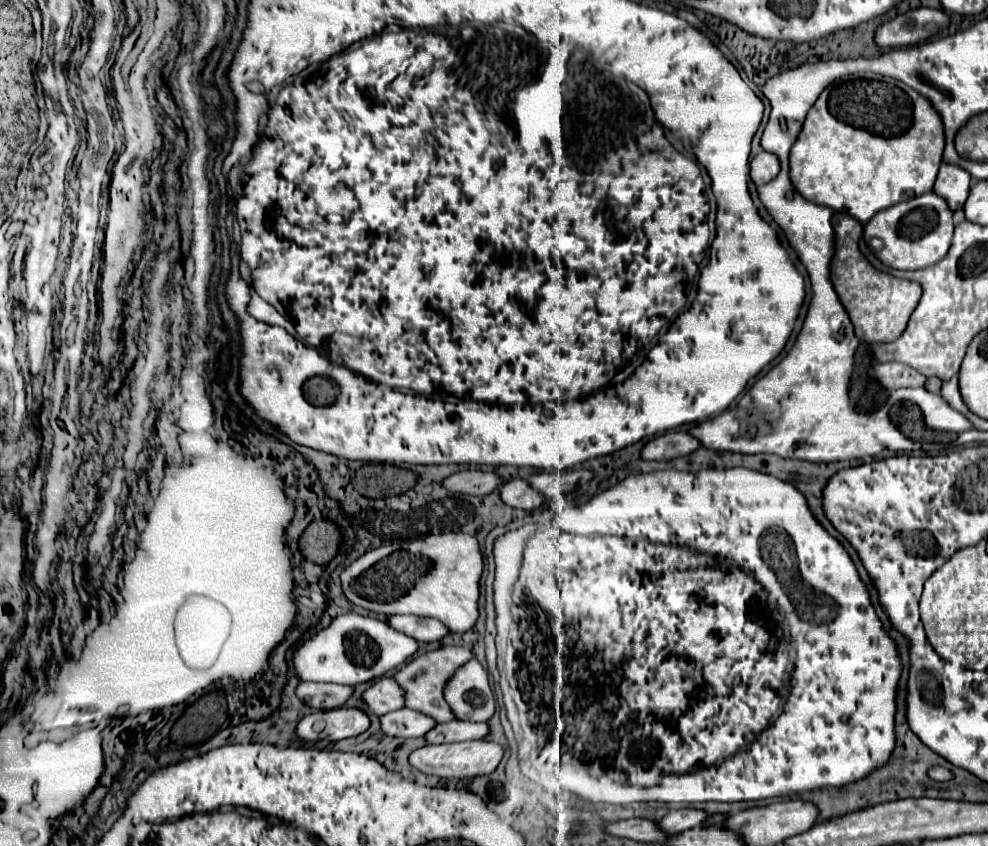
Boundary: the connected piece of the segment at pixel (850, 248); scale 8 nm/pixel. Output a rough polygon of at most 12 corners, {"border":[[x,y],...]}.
{"border":[[833,214],[831,282],[855,336],[893,342],[921,286],[879,272],[863,226]]}

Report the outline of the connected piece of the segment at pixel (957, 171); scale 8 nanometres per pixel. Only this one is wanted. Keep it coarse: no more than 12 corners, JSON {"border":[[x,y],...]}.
{"border":[[941,164],[933,192],[951,210],[963,208],[971,174]]}

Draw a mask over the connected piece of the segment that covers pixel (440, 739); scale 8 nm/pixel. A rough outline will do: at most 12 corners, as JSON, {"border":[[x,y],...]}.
{"border":[[451,720],[425,734],[427,744],[479,740],[485,722]]}

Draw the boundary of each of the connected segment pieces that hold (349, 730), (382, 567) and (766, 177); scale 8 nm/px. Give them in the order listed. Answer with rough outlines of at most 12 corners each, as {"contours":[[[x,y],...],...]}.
{"contours":[[[359,708],[307,714],[297,724],[303,740],[337,742],[369,728]],[[451,532],[365,552],[345,596],[385,616],[479,618],[479,540]],[[759,152],[751,162],[755,186],[771,182],[779,174],[779,158]]]}

